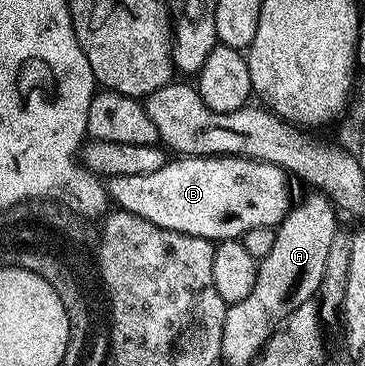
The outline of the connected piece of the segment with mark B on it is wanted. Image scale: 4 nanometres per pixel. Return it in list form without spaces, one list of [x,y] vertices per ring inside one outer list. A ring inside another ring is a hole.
[[[179,155],[167,159],[166,164],[152,174],[112,176],[105,181],[109,199],[113,203],[115,200],[121,211],[130,212],[140,221],[154,223],[169,231],[213,242],[239,239],[249,228],[274,228],[281,224],[292,207],[290,184],[291,177],[280,166],[249,160],[247,156]]]

